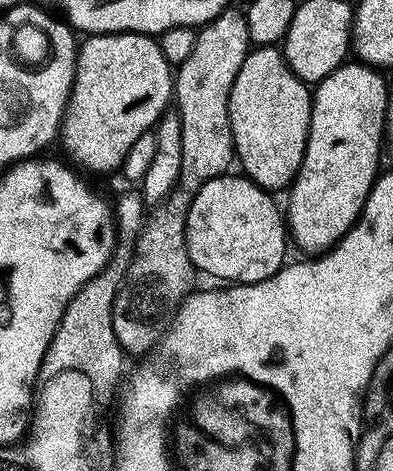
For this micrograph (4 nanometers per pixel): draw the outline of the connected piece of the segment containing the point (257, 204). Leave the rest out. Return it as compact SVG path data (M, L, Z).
M227 174L217 176L204 186L189 201L184 217L186 225L186 245L188 254L192 258L195 269L199 273L207 272L215 276L215 281L230 284L255 284L261 280L272 278L287 263L286 240L288 244L288 224L284 219L284 212L274 205L275 197L259 184L253 184L245 175Z

